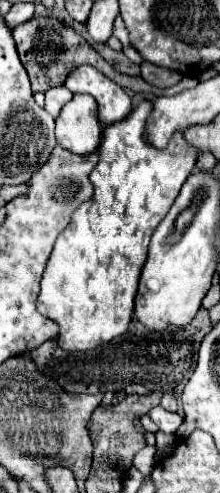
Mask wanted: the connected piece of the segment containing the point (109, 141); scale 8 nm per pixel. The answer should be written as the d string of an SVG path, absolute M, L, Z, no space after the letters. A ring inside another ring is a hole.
M143 100L139 106L131 110L131 114L125 120L119 120L103 130L99 146L99 164L89 176L95 194L73 212L69 226L59 234L51 258L47 262L41 280L41 294L37 300L37 308L43 316L59 324L57 340L59 346L67 352L93 350L101 342L109 342L129 328L141 268L147 260L151 232L155 232L159 220L163 220L167 208L171 208L171 204L175 202L175 196L183 186L183 180L187 180L187 176L195 170L197 152L195 148L191 148L191 144L187 144L183 130L175 132L167 148L163 150L151 146L143 138L145 122L151 114L151 108L153 108L151 102Z

